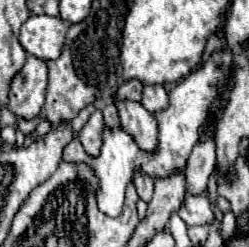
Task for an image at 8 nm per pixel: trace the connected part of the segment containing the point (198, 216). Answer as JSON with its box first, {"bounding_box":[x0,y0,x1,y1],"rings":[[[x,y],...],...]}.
{"bounding_box":[180,195,214,227],"rings":[[[196,195],[196,199],[186,199],[180,207],[180,217],[188,227],[196,227],[196,225],[206,225],[214,221],[214,213],[212,213],[212,205],[208,201],[206,195]]]}

